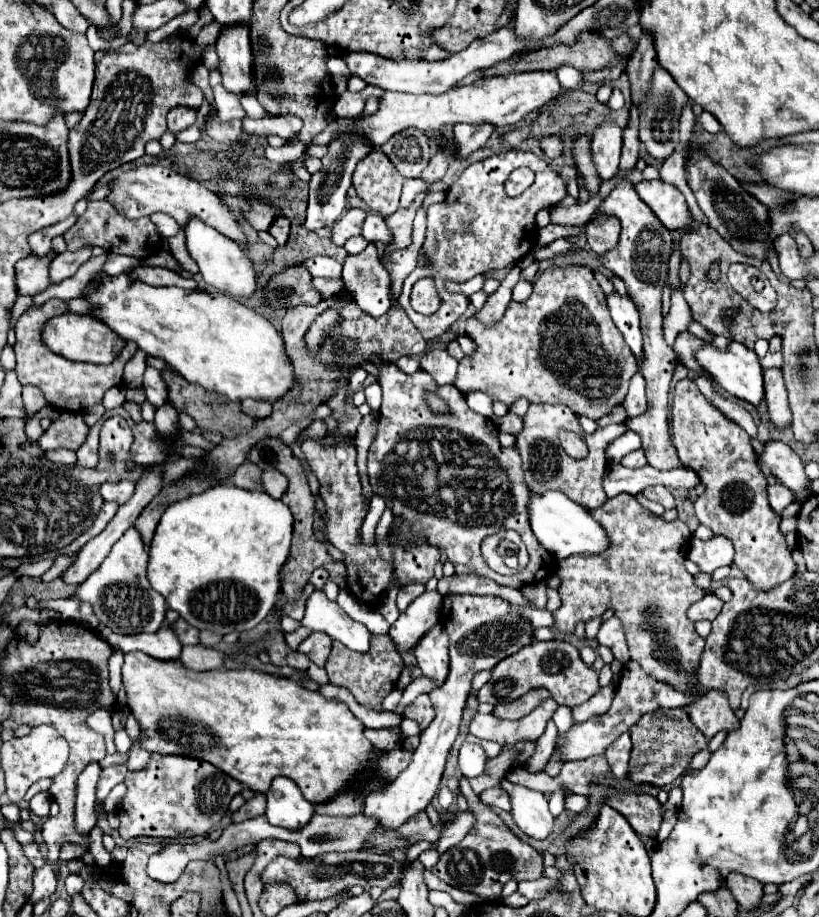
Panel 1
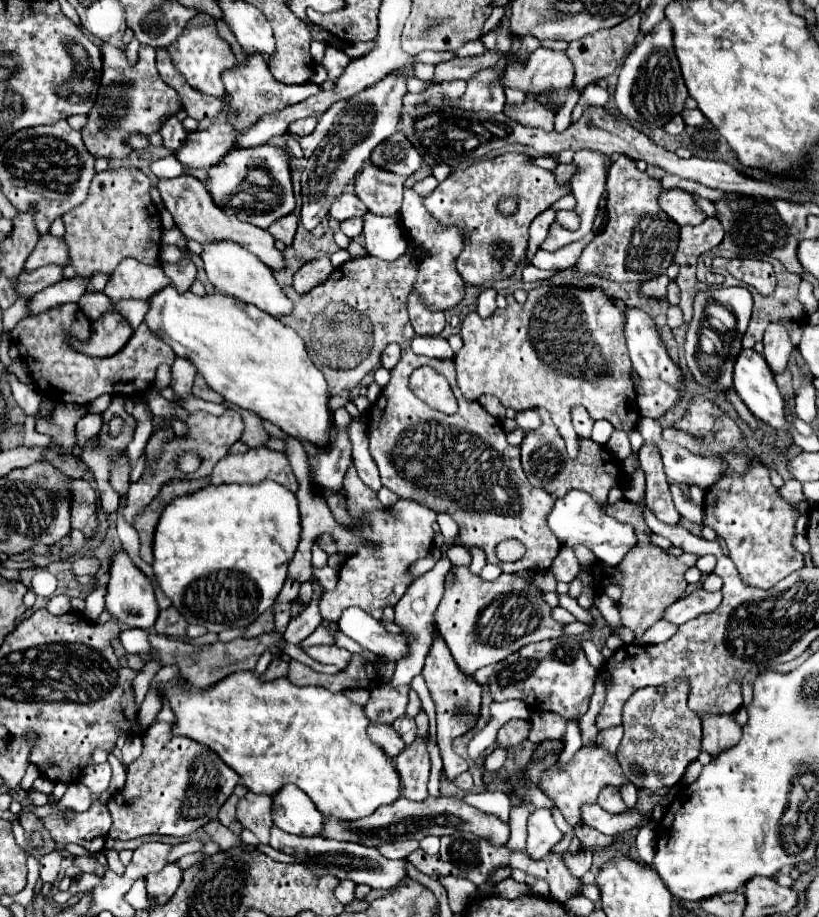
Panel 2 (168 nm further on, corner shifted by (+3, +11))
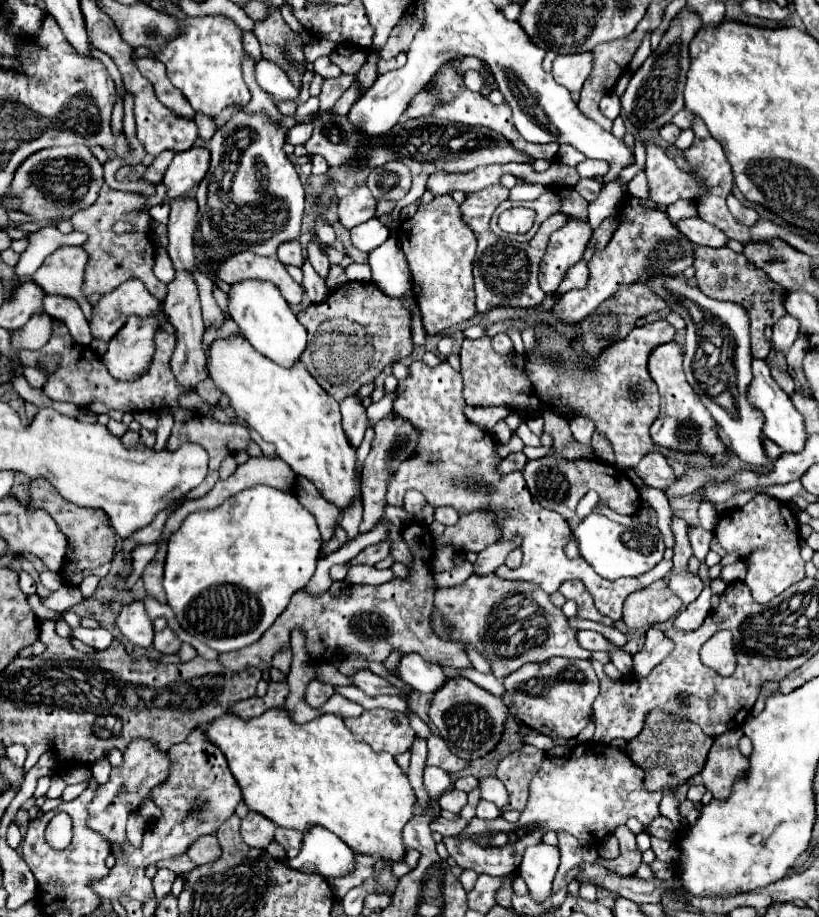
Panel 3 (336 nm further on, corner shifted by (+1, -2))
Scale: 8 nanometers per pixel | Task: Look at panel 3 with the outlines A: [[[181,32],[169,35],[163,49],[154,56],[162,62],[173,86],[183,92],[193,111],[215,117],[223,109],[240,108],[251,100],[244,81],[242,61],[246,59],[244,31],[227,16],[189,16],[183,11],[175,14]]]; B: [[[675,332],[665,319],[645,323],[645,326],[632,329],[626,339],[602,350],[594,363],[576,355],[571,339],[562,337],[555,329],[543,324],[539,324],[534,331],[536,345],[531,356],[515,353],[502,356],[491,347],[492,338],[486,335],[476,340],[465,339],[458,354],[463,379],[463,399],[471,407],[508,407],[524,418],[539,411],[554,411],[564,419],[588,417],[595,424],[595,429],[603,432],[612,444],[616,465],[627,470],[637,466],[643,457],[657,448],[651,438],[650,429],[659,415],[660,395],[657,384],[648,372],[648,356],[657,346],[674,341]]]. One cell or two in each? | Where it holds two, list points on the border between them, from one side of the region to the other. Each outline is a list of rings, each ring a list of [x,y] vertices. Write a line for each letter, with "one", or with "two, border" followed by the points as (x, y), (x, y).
A: one
B: one

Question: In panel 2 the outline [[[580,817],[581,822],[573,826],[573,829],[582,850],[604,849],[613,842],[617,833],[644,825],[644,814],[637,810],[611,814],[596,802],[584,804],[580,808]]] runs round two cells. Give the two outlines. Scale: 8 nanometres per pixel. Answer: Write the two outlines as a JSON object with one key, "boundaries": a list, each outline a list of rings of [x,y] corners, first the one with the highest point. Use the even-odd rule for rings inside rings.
{"boundaries":[[[[596,802],[584,804],[580,808],[580,817],[584,825],[589,825],[609,836],[615,836],[617,833],[621,834],[644,825],[644,814],[637,810],[630,811],[630,813],[611,814]]],[[[581,822],[573,826],[573,829],[575,829],[575,837],[579,840],[582,850],[604,849],[606,845],[610,845],[614,840],[614,836],[604,835],[597,829]]]]}

